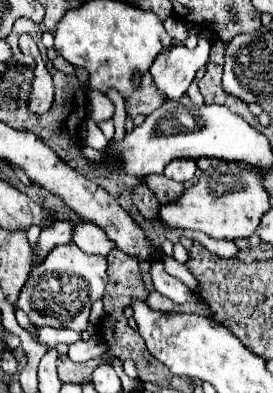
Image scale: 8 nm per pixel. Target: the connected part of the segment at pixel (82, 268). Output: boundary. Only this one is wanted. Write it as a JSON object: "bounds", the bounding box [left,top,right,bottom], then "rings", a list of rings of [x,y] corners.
{"bounds":[17,244,107,332],"rings":[[[75,244],[53,248],[45,262],[31,270],[23,292],[19,294],[17,308],[21,308],[35,326],[69,328],[75,332],[93,330],[89,324],[89,310],[95,300],[101,300],[107,286],[107,260],[103,256],[91,256],[79,252]]]}

